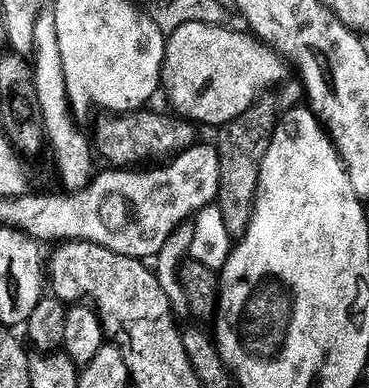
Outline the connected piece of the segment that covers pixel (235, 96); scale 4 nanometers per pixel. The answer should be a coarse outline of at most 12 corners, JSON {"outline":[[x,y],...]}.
{"outline":[[184,23],[161,92],[195,126],[244,115],[287,62],[249,32]]}

